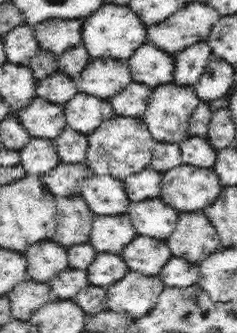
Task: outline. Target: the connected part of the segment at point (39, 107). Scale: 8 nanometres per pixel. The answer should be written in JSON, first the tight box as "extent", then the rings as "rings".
{"extent":[17,96,66,139],"rings":[[[36,96],[31,104],[18,110],[17,117],[31,137],[55,139],[66,127],[63,105]]]}

